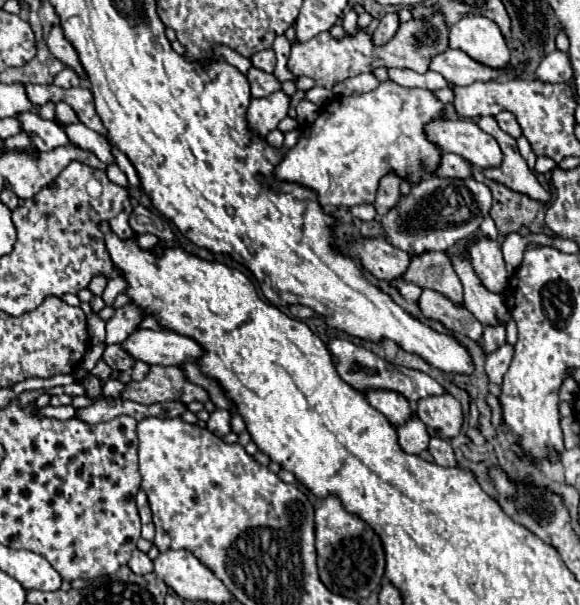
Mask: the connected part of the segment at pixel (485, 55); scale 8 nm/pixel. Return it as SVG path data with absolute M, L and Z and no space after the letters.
M463 16L449 30L449 46L459 48L473 60L505 68L509 64L509 48L499 26L485 16Z

